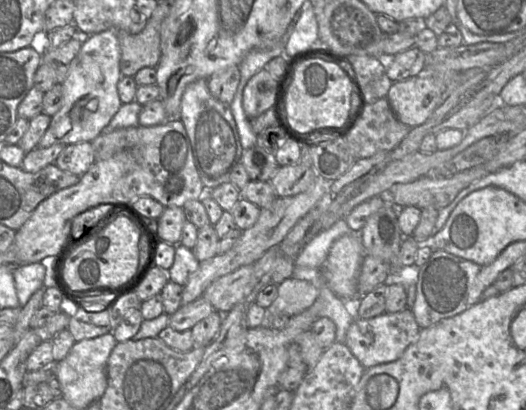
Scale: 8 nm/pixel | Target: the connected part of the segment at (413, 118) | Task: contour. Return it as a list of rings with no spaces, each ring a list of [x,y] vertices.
[[[427,73],[393,82],[387,100],[400,122],[410,128],[425,123],[440,101],[442,87]]]

